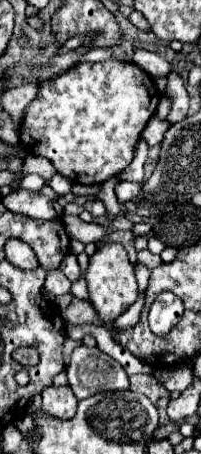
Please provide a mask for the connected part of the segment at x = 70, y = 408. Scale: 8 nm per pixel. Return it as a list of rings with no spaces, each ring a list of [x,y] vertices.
[[[47,387],[43,389],[43,405],[41,411],[57,417],[57,419],[71,419],[77,411],[77,399],[69,387]]]

